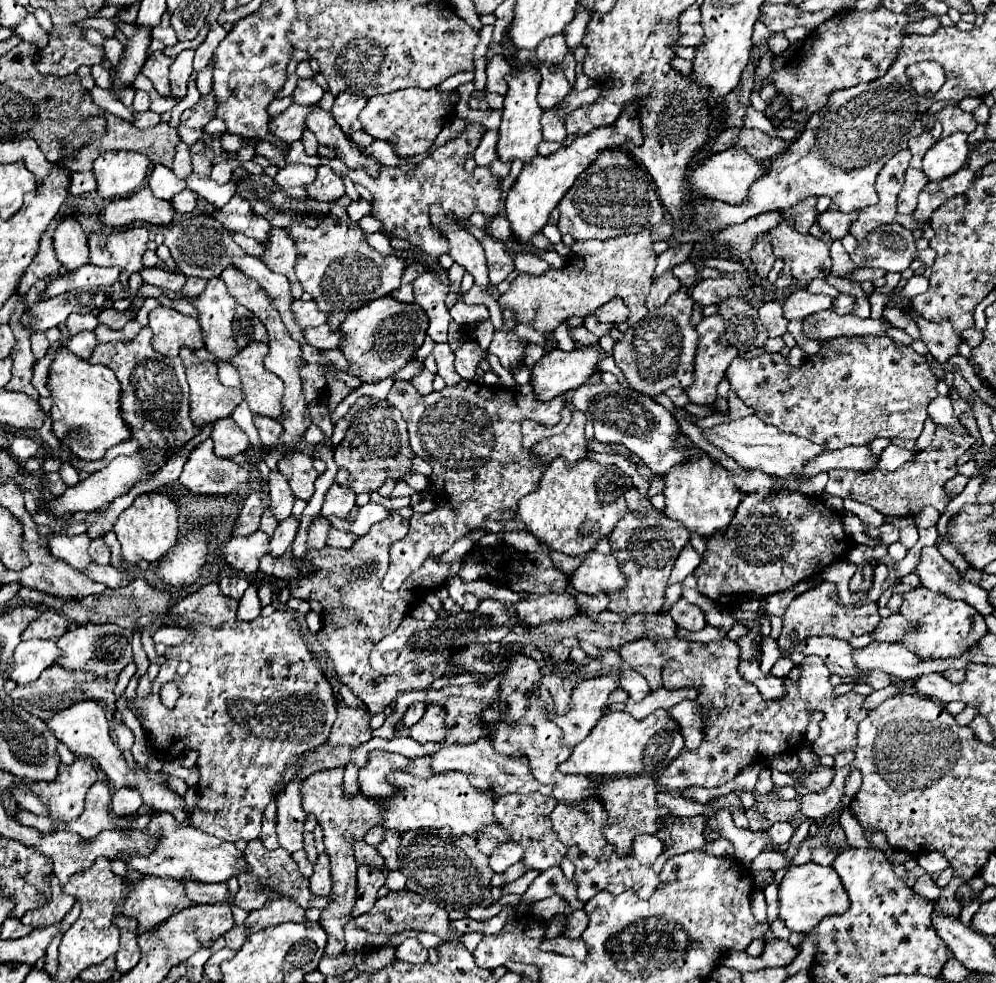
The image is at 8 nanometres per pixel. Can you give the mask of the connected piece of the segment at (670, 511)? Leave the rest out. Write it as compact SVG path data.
M703 455L697 461L673 467L665 477L665 513L669 519L679 521L687 531L701 535L703 539L709 539L715 533L727 531L735 509L743 495L739 489L729 481L725 467L717 465L711 457Z

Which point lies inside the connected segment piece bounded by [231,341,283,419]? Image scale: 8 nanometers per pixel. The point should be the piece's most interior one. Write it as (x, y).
(263, 391)

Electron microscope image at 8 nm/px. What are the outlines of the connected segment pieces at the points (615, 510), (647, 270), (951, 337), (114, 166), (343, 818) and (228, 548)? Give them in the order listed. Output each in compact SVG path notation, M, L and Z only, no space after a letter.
M553 459L537 491L519 499L517 511L525 527L549 549L579 557L589 553L599 539L607 537L615 523L627 513L625 493L631 487L631 477L615 465L599 465L591 459L581 459L573 467L567 467L565 459Z
M651 229L635 233L635 235L619 235L615 239L605 241L575 241L571 245L571 255L561 269L551 267L547 275L519 275L511 289L499 297L501 309L513 309L517 313L519 323L533 325L539 333L551 333L559 323L563 323L567 317L585 317L593 313L597 307L607 303L611 297L619 295L629 307L629 314L635 317L635 323L641 321L647 315L645 299L649 295L649 285L655 269L655 251L653 251L653 235Z
M909 309L911 315L915 317L915 323L919 327L919 335L923 339L923 343L927 345L929 353L933 355L933 359L937 363L947 363L951 357L959 355L959 343L961 343L961 335L957 335L951 327L951 323L941 321L927 321L923 319L919 313L915 313L915 309Z
M107 151L93 163L97 193L101 199L129 197L143 185L147 171L147 155L133 151Z
M343 769L319 771L309 775L303 785L301 785L301 803L307 813L313 813L319 821L319 825L325 831L325 851L331 861L331 877L335 883L335 889L331 889L331 903L321 911L321 925L325 933L329 935L329 943L325 947L327 957L337 957L345 953L345 939L343 939L343 927L349 921L349 913L355 905L355 891L357 891L357 881L355 881L355 871L358 864L355 861L351 842L354 839L363 837L371 827L375 827L381 821L381 805L377 799L365 797L357 793L355 797L347 799L343 797Z
M257 531L249 537L231 537L219 549L217 557L223 565L251 575L259 567L259 559L269 553L269 537L263 531Z

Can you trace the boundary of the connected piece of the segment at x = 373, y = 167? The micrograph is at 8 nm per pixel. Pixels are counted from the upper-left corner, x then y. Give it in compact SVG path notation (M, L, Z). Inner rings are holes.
M313 105L311 107L311 115L307 115L307 129L315 133L317 141L321 145L329 145L329 147L335 147L339 153L337 157L341 161L345 161L349 167L365 167L369 169L371 175L377 173L379 169L379 163L373 159L373 157L365 157L361 155L359 151L351 149L351 143L349 143L349 137L341 131L341 127L335 123L335 119L331 117L329 111L321 109L319 105Z

